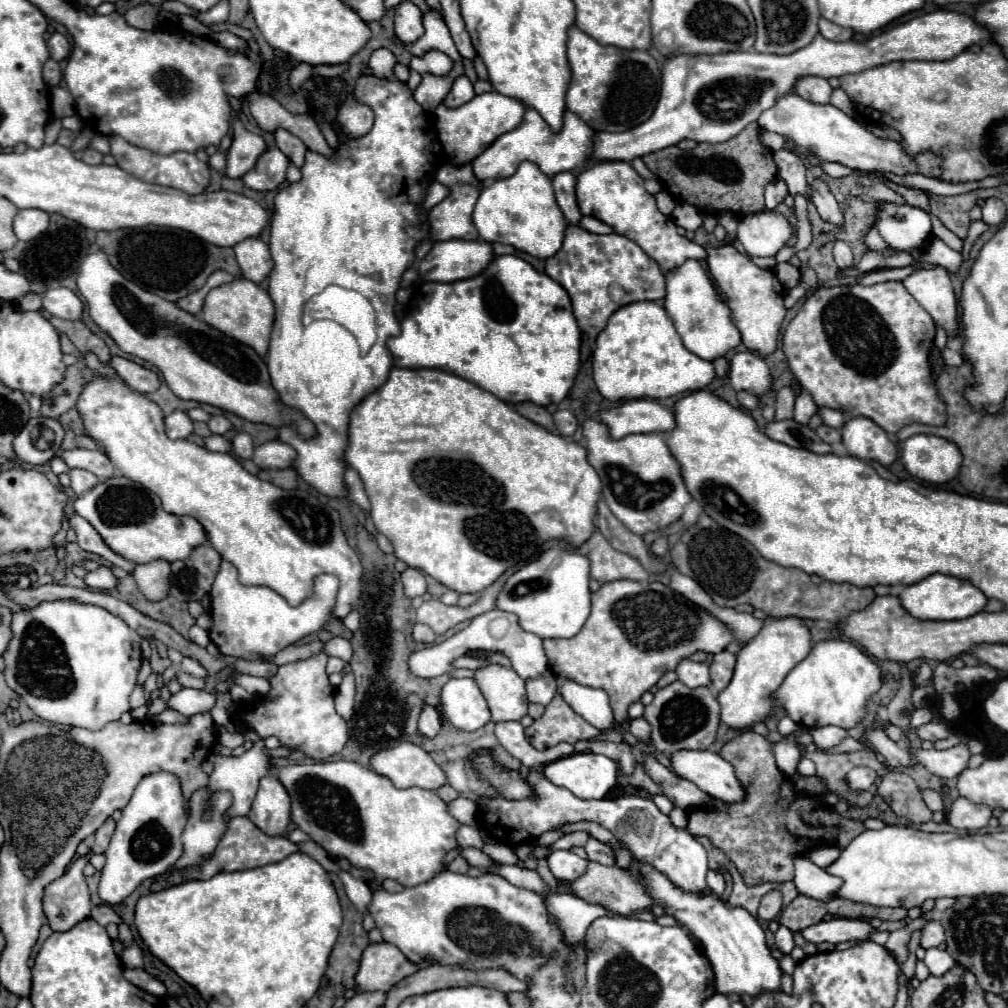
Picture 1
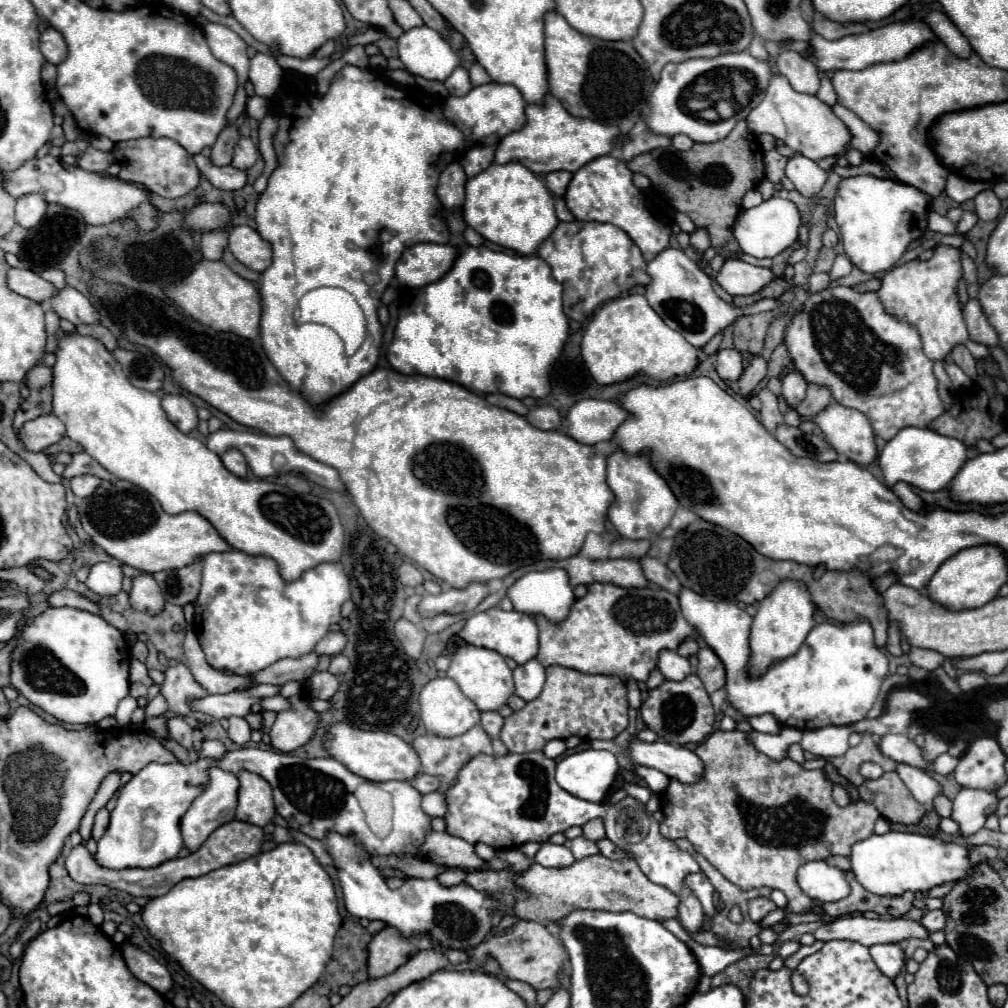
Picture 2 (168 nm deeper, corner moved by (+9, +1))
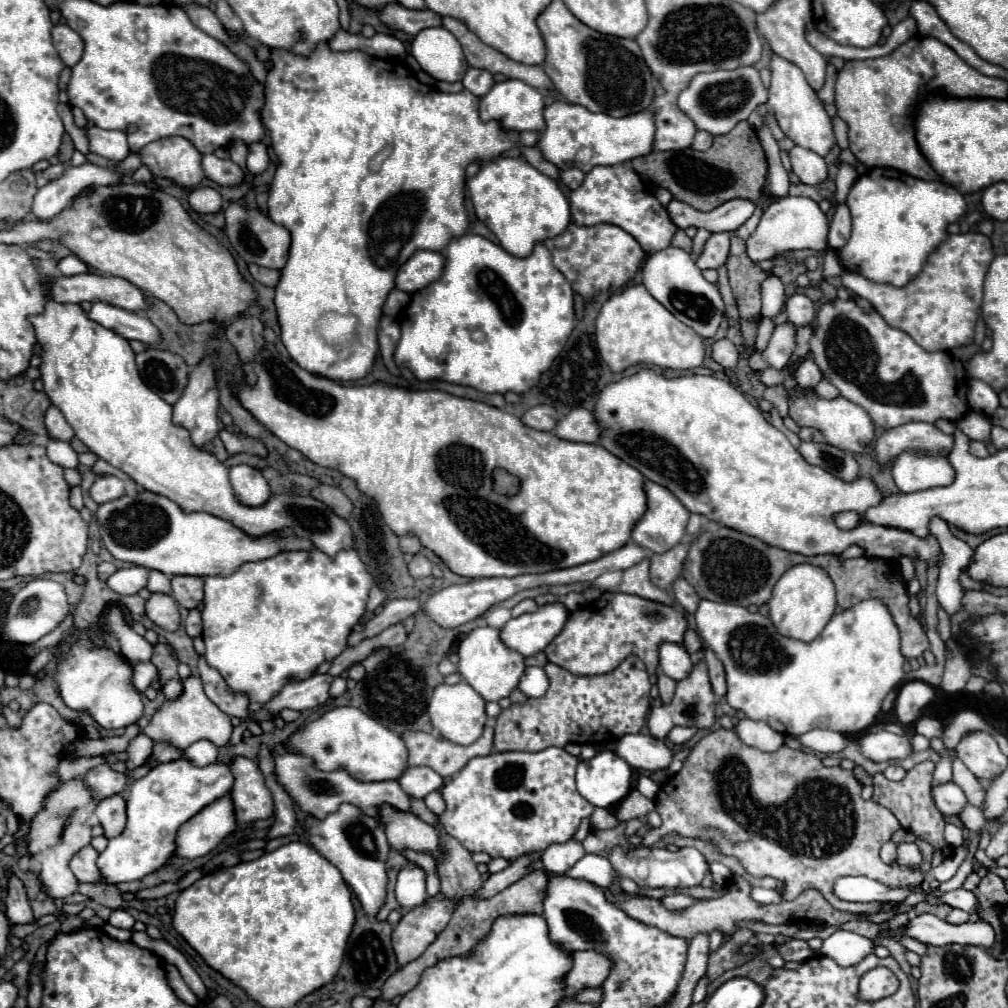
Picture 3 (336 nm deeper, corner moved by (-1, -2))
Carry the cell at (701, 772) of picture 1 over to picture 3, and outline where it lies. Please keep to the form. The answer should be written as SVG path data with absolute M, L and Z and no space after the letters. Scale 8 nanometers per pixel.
M624 734L616 740L614 752L624 758L632 768L644 770L668 768L674 758L668 746L650 734Z

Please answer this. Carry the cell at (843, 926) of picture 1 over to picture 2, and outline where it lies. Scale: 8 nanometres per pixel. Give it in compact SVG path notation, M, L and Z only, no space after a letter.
M846 915L830 923L822 923L822 927L816 929L814 937L820 941L848 939L870 947L876 943L898 943L910 937L928 937L928 933L918 921L908 921L902 917L866 919L862 915Z

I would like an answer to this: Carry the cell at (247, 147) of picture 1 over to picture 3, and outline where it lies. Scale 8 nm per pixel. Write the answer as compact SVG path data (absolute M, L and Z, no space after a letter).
M256 142L256 144L250 144L248 146L248 162L246 162L246 168L250 174L262 174L266 168L268 168L268 146L262 144L262 142Z

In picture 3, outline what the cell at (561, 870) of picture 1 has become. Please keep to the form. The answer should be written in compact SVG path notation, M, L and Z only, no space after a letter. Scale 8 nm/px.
M570 838L564 844L552 844L542 854L544 870L550 874L566 874L582 856L584 856L582 842Z

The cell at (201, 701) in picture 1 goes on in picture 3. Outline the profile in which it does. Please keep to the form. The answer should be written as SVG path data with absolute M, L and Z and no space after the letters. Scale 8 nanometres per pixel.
M314 674L308 680L292 682L282 688L278 696L274 696L266 708L272 712L280 712L282 708L292 708L292 710L308 710L324 704L330 696L330 682L334 676L330 674Z

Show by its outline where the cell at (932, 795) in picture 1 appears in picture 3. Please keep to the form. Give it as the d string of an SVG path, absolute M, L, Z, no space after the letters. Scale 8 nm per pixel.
M968 804L968 806L962 810L960 820L964 822L964 828L968 828L970 832L978 832L978 830L986 824L986 816L982 814L982 810L976 808L976 806L972 806L972 804Z

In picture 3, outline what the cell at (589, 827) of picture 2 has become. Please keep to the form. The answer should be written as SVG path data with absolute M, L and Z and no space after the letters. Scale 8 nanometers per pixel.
M632 790L620 804L616 818L620 822L628 822L632 818L644 818L648 812L654 810L654 802L648 798L642 798L642 794L638 794L638 790Z

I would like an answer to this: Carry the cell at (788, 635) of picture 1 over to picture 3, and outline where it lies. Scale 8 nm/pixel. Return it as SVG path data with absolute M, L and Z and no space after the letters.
M810 564L792 566L776 582L776 586L772 590L772 598L768 600L768 606L770 606L770 620L774 622L776 630L782 636L810 642L824 630L826 622L832 618L832 614L836 610L834 582L826 574L826 570L822 570L818 566L810 566Z

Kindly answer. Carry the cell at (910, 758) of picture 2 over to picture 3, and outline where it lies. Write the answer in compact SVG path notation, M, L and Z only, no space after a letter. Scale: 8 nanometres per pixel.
M888 730L864 732L856 738L856 744L860 752L872 762L902 760L912 752L912 742L906 736L898 736Z

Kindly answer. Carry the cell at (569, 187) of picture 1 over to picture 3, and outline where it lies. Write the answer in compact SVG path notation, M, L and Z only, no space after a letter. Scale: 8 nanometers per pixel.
M570 166L570 168L566 168L566 170L562 172L562 182L564 182L570 190L578 188L578 186L582 184L582 180L584 180L584 172L578 170L576 166Z

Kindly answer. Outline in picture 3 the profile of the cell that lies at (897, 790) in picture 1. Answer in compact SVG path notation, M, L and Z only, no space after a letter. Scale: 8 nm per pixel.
M922 762L922 764L916 764L904 780L900 782L890 782L884 778L884 774L876 774L874 776L874 802L886 806L896 818L898 822L902 824L904 830L912 832L914 836L926 840L934 850L942 852L944 858L948 858L952 854L952 846L946 844L944 840L944 816L942 812L934 806L934 800L932 800L932 774L934 774L934 762Z

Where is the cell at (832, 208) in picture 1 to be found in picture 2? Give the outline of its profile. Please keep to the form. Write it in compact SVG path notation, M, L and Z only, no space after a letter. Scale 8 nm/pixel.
M794 155L788 159L786 175L794 183L796 191L804 197L816 197L828 179L828 173L820 169L816 161L806 159L802 155Z

